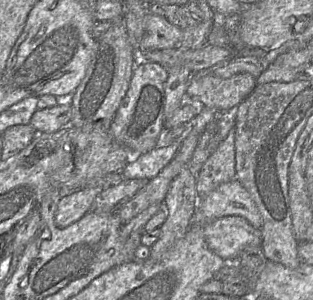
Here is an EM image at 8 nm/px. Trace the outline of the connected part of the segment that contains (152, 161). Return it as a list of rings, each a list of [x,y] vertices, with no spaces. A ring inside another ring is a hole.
[[[174,141],[169,146],[154,148],[136,159],[132,159],[134,161],[128,161],[120,173],[126,179],[137,178],[149,181],[155,178],[174,158],[181,142]]]

